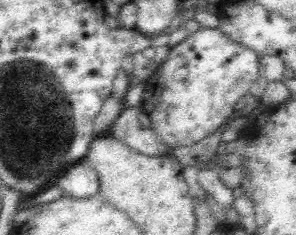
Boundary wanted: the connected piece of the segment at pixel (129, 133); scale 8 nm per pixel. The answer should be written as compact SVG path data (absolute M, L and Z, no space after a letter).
M143 103L134 107L125 107L108 134L124 142L124 145L147 157L170 156L173 149L160 142L152 127L144 128L140 124L140 113L144 111Z

